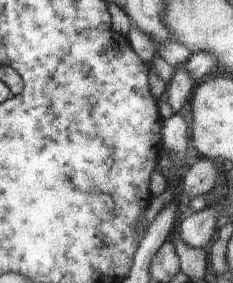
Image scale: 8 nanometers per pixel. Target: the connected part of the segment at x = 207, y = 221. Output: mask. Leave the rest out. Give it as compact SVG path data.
M213 208L193 212L191 216L185 218L179 226L181 240L191 246L191 248L207 249L207 244L211 243L211 238L217 228L217 218Z

